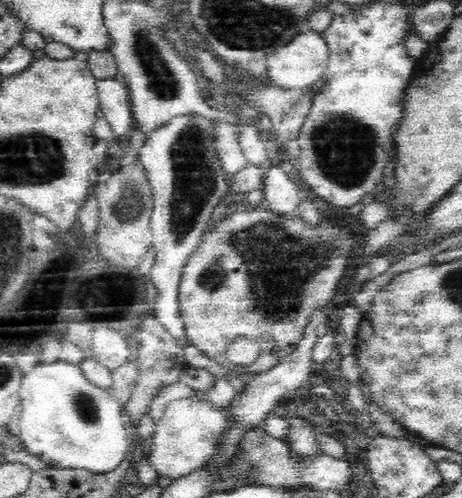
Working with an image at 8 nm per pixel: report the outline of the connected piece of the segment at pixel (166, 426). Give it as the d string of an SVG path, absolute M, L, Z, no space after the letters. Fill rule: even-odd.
M206 397L179 398L170 402L165 408L164 417L158 421L154 438L152 463L158 477L168 476L175 481L188 476L192 470L202 469L219 448L220 434L228 428L228 411L227 408L224 411L216 410Z

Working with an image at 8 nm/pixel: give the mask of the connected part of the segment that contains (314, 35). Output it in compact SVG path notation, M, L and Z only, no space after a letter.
M303 30L292 42L281 46L266 58L267 73L264 78L267 83L276 85L284 90L304 90L320 85L328 69L329 50L323 35L319 31Z

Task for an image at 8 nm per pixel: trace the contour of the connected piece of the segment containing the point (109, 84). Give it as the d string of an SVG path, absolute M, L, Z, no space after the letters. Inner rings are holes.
M97 79L99 110L110 121L116 138L130 132L133 120L129 88L116 79Z

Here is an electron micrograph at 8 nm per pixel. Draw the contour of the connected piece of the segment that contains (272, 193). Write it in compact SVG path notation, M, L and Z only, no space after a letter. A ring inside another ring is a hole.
M278 165L266 167L263 174L263 198L268 202L267 208L281 217L297 214L297 206L302 198L298 183Z

